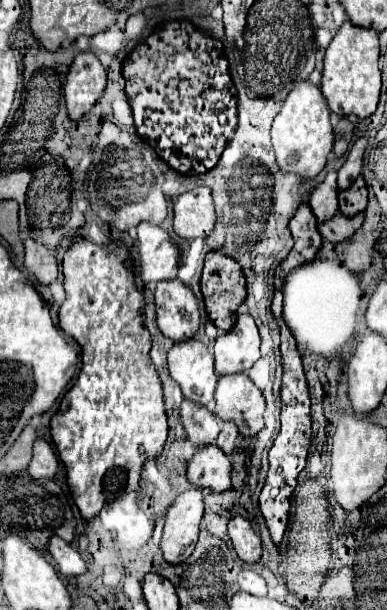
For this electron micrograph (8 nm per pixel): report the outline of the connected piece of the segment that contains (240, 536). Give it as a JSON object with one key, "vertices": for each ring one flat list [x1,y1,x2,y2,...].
{"vertices":[[234,516,228,522,228,536,230,536,232,546,242,562,260,562,262,542,246,518]]}

